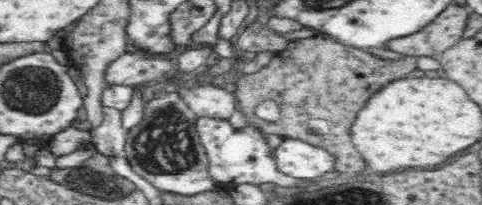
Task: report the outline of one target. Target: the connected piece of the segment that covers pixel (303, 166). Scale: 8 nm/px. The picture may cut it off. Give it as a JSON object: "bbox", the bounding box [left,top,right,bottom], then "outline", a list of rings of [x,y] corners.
{"bbox":[268,137,334,180],"outline":[[[283,137],[279,146],[268,150],[275,169],[297,179],[316,180],[334,166],[334,157],[302,140]]]}

